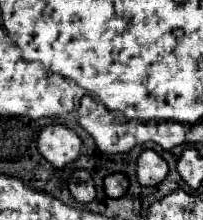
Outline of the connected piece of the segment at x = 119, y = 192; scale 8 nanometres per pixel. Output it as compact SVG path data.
M113 173L109 177L105 177L105 193L113 199L119 199L127 193L129 189L129 179L123 173Z

